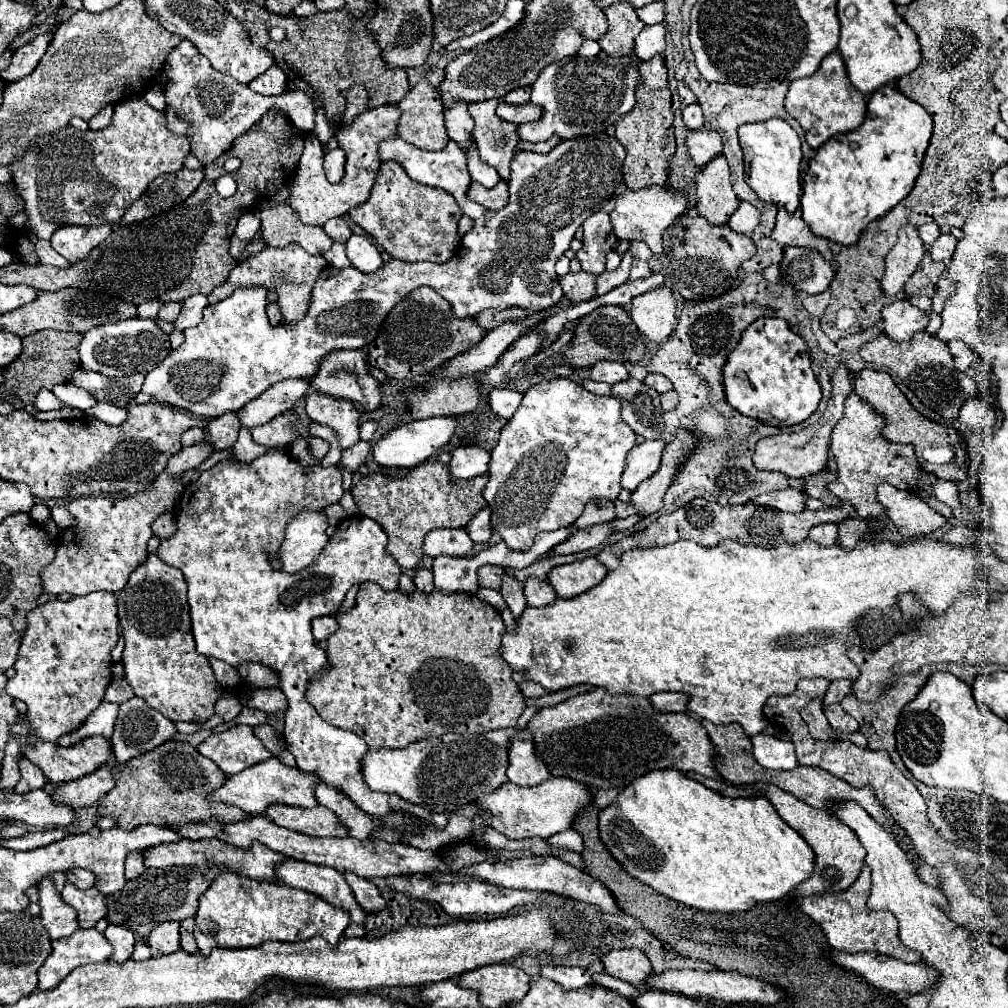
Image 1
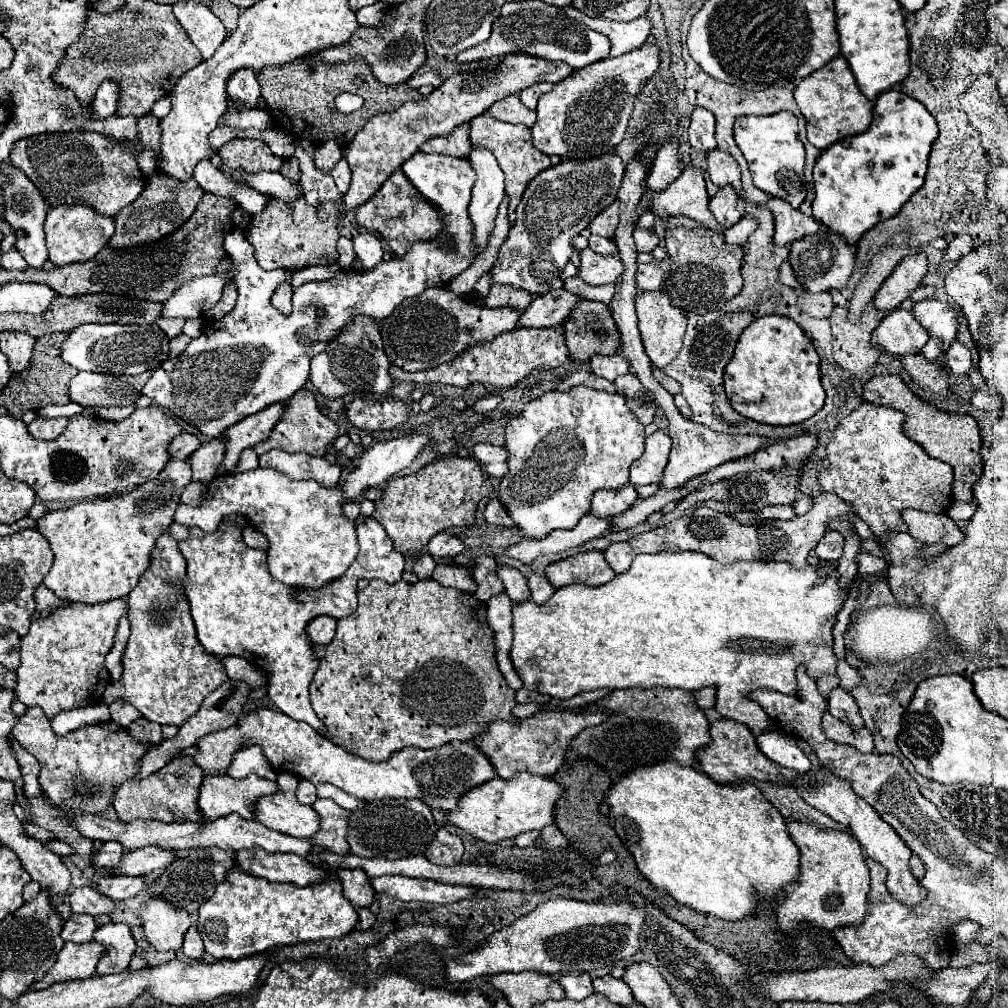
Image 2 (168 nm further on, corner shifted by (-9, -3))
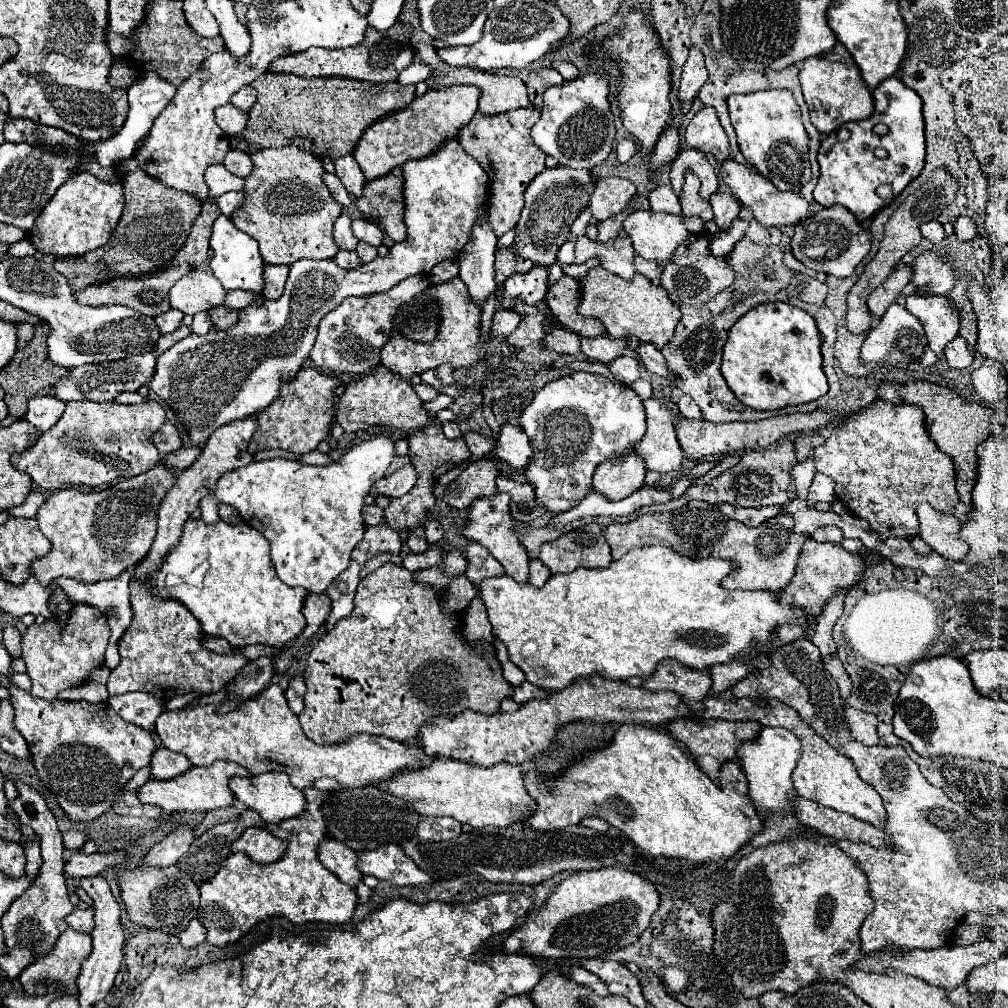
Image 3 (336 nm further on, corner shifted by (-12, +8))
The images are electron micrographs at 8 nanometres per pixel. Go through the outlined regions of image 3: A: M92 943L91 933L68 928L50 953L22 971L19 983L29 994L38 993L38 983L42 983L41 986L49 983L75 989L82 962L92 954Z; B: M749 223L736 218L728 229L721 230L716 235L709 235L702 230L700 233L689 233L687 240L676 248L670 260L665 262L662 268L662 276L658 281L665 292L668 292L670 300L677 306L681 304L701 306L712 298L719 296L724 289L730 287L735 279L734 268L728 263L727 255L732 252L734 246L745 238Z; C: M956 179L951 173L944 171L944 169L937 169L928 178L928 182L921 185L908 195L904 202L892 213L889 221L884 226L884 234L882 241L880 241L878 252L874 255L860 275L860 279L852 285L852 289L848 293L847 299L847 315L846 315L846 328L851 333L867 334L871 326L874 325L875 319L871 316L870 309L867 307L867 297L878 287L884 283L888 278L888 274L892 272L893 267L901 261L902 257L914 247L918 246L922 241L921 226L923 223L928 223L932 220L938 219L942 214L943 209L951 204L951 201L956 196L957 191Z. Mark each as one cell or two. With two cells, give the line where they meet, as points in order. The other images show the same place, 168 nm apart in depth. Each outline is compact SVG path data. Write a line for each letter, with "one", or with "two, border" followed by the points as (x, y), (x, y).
A: one
B: two, border (711, 235), (708, 249), (715, 256), (726, 256)
C: one

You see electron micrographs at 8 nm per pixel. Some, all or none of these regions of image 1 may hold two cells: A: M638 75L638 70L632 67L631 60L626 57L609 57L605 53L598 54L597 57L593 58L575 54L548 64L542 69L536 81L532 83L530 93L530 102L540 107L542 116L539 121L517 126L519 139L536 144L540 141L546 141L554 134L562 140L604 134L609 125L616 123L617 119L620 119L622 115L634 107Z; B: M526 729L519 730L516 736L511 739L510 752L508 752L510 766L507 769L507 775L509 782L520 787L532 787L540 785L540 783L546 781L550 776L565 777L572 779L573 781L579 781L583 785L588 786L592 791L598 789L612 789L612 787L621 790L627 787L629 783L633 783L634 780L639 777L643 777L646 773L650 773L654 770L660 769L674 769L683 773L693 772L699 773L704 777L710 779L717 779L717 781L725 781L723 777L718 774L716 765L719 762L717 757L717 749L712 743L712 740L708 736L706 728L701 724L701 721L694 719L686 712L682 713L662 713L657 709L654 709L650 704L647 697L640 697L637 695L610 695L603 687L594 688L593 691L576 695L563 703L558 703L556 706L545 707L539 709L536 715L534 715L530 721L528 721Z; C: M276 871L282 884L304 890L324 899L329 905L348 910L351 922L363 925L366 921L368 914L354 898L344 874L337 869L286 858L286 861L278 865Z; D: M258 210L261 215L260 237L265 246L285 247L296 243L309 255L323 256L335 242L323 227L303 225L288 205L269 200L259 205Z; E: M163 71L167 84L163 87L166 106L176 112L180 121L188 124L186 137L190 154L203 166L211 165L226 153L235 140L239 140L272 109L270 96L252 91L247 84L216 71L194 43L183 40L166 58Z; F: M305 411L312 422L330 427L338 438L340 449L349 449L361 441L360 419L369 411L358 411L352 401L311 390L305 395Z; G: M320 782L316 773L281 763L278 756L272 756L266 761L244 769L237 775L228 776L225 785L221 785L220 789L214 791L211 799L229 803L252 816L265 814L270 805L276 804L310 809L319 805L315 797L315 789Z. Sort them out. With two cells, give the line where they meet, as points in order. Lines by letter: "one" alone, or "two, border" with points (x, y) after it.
A: one
B: two, border (526, 728), (531, 735), (534, 753), (551, 775)
C: one
D: one
E: one
F: one
G: one

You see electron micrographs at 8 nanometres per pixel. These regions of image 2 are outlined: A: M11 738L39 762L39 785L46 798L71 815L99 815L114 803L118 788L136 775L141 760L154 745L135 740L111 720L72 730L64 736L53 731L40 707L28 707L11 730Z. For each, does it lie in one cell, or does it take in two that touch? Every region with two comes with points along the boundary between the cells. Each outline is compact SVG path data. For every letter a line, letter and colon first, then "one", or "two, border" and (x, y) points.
A: one

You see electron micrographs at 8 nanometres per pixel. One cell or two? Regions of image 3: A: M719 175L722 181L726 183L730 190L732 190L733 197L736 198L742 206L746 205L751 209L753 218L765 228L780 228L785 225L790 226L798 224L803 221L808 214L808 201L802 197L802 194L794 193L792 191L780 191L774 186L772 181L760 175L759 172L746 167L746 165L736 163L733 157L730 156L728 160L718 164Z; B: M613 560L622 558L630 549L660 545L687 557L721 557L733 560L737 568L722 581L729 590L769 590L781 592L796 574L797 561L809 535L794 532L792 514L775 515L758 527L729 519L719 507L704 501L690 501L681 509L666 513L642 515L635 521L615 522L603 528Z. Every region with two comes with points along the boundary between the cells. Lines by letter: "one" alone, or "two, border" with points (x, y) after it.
A: one
B: one

